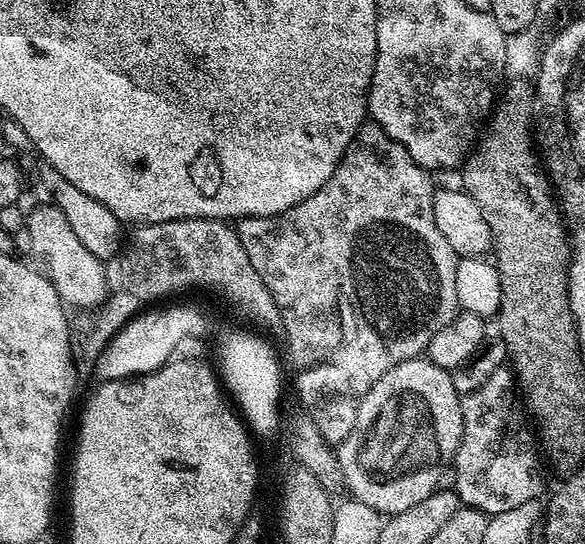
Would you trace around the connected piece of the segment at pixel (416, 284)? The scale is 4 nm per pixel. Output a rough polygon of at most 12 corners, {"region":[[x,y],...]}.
{"region":[[367,120],[241,218],[324,443],[460,313],[437,182]]}

